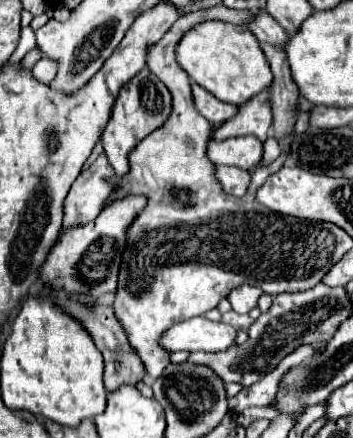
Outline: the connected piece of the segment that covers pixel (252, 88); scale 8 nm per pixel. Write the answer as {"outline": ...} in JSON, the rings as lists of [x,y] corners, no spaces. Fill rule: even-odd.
{"outline":[[[204,21],[196,25],[178,43],[176,59],[188,77],[200,87],[236,107],[268,89],[272,83],[272,71],[262,55],[262,49],[258,47],[258,39],[250,35],[250,29],[240,25],[224,21]]]}

